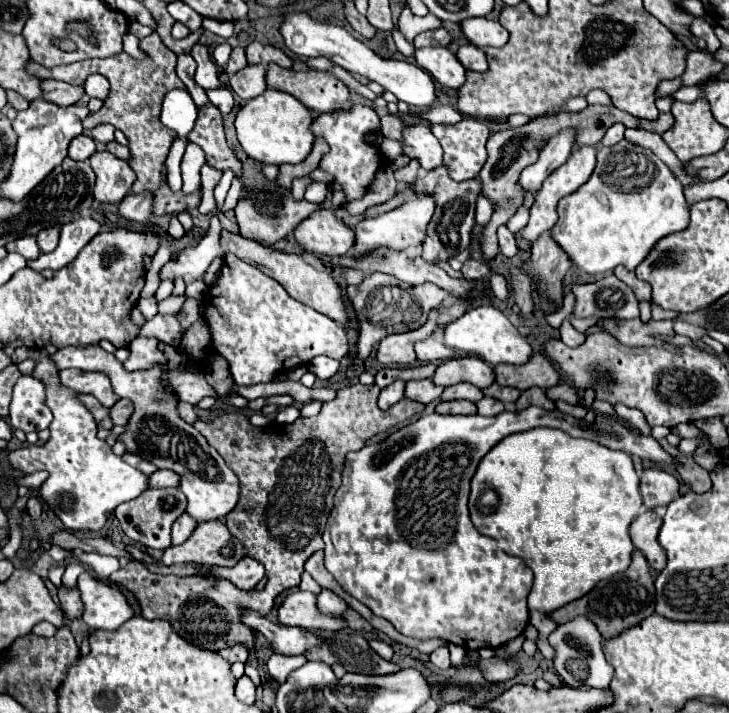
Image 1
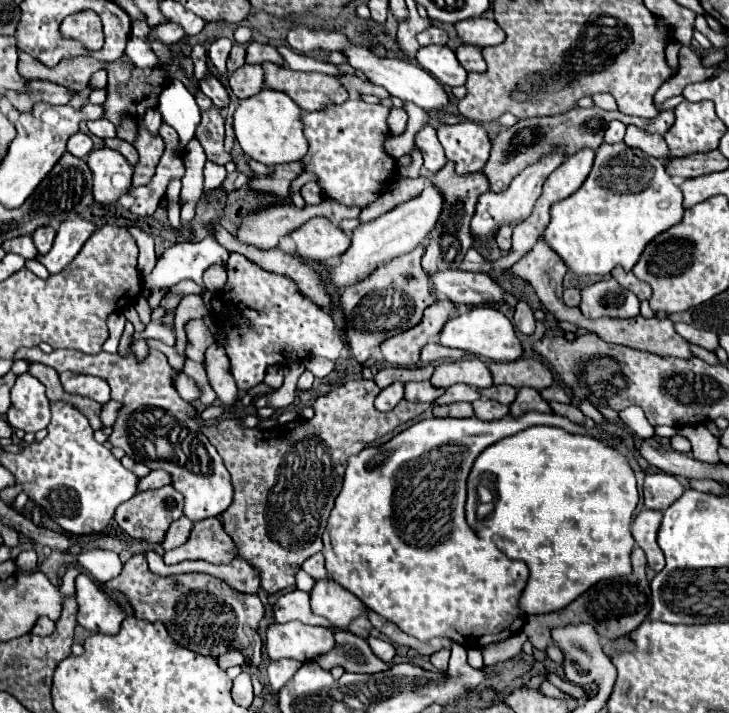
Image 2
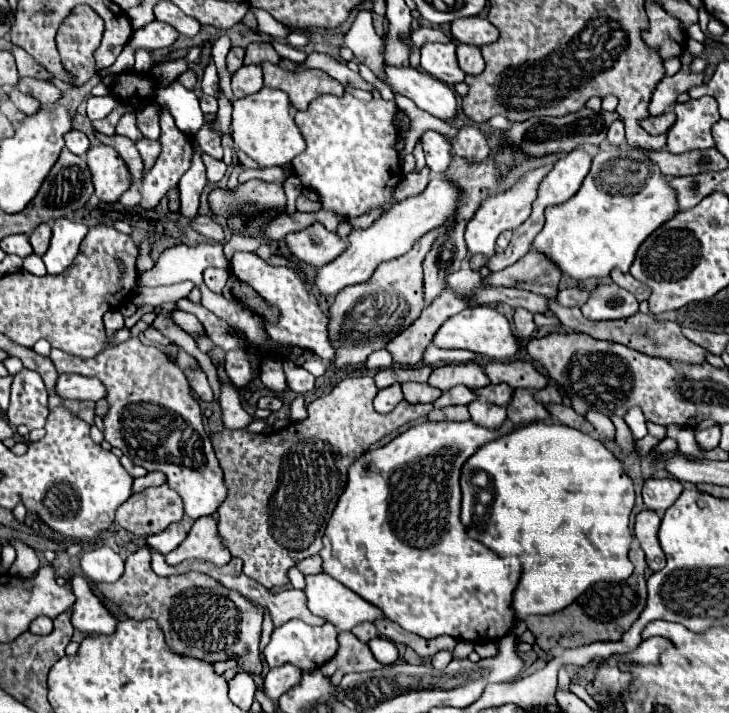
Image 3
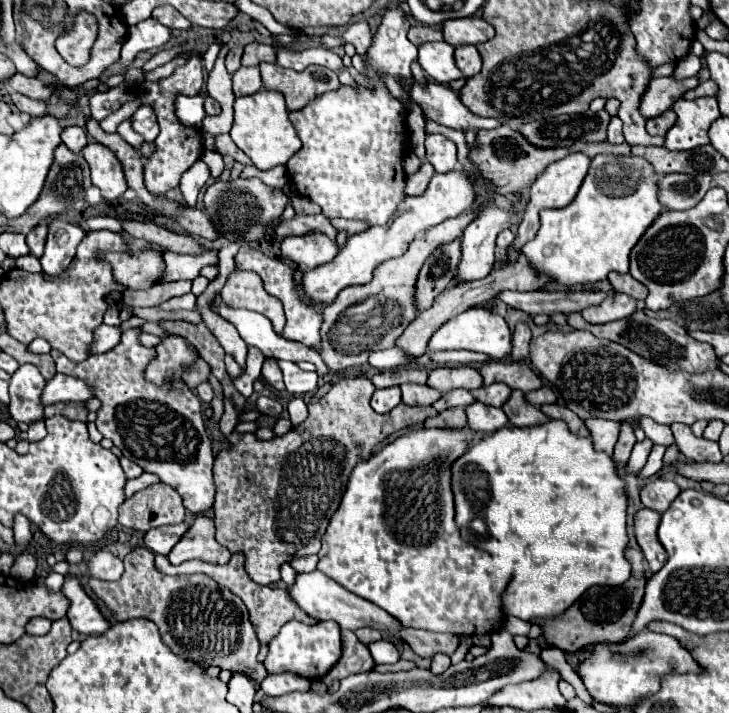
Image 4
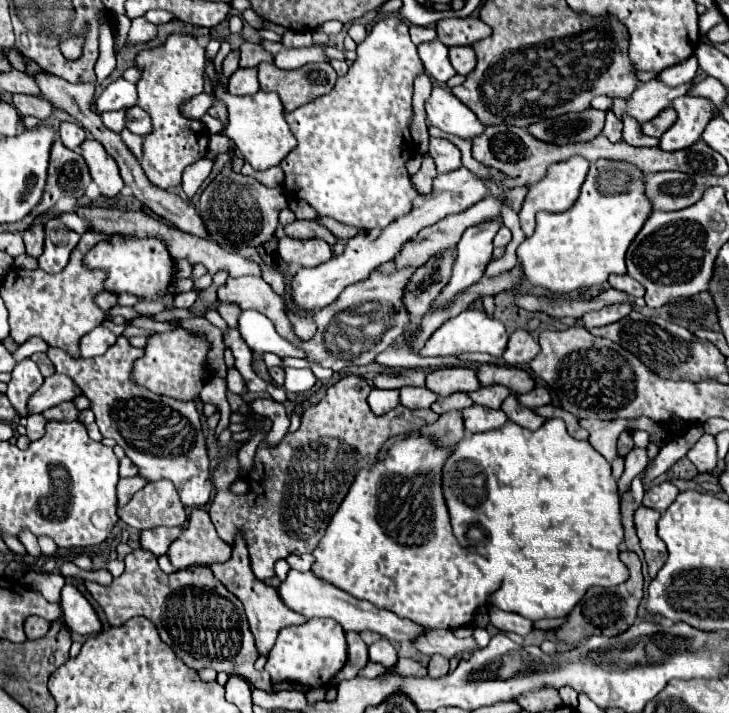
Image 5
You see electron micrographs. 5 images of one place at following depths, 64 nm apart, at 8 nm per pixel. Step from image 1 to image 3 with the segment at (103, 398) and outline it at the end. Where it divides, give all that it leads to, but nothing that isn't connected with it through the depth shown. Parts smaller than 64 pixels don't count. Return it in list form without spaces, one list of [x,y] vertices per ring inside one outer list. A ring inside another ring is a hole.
[[[60,374],[56,392],[62,398],[74,400],[100,400],[106,398],[106,388],[98,378],[86,378],[80,374]]]

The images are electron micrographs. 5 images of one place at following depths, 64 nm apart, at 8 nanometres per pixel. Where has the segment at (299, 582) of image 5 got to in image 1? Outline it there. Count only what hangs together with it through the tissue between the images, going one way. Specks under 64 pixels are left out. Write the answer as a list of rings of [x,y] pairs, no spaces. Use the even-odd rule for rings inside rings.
[[[322,590],[318,594],[318,610],[324,612],[324,614],[334,614],[334,616],[342,616],[344,610],[346,610],[346,602],[336,596],[332,590]]]

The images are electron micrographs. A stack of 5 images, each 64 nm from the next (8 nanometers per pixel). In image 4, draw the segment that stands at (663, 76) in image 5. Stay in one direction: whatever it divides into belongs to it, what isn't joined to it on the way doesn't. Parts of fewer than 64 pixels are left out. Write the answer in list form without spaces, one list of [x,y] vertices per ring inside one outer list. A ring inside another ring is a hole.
[[[688,54],[686,58],[682,58],[678,64],[676,64],[676,70],[672,76],[678,76],[678,78],[690,78],[690,76],[696,76],[700,72],[702,64],[700,64],[700,58],[694,56],[694,54]]]

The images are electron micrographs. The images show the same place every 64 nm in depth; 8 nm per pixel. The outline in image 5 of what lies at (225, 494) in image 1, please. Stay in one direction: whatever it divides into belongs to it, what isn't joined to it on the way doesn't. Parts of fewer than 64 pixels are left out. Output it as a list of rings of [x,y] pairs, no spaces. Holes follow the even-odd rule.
[[[120,336],[106,354],[96,358],[74,360],[60,348],[50,348],[48,356],[56,372],[70,376],[90,398],[102,436],[114,438],[116,444],[124,448],[126,456],[140,468],[142,478],[172,480],[182,504],[188,508],[200,508],[210,502],[210,460],[196,402],[158,396],[136,384],[132,380],[132,370],[134,360],[142,358],[140,348],[134,348],[126,336]]]

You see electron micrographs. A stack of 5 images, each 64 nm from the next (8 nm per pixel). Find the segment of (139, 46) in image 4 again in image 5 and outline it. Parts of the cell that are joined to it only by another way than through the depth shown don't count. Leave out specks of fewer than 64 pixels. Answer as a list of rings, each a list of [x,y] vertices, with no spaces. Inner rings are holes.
[[[138,18],[132,22],[128,38],[126,38],[126,46],[134,46],[134,44],[146,44],[150,40],[154,40],[158,34],[158,26],[148,22],[146,18]]]

